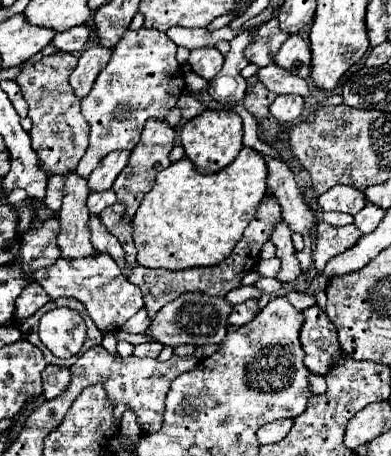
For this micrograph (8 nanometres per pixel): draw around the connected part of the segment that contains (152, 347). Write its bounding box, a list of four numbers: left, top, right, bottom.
[133,342,163,358]

